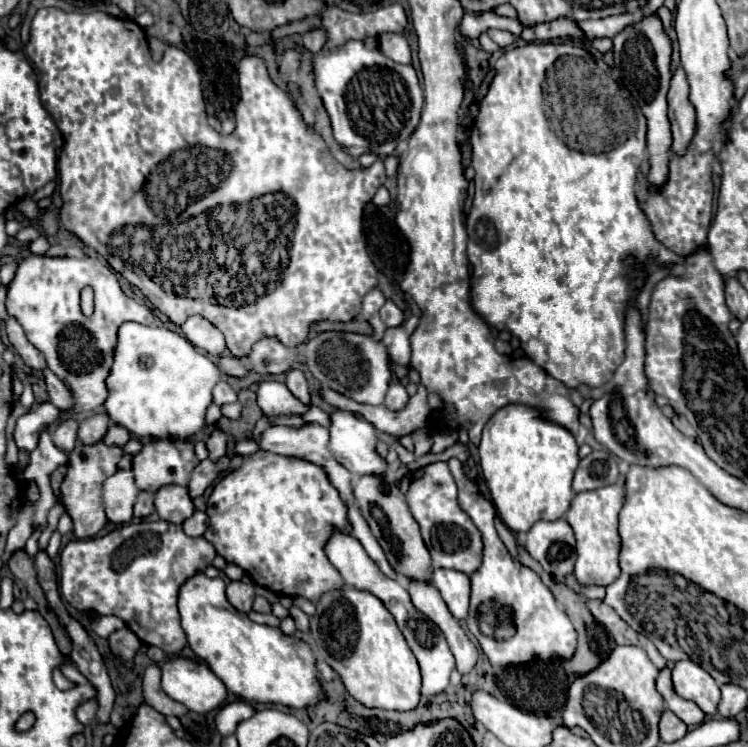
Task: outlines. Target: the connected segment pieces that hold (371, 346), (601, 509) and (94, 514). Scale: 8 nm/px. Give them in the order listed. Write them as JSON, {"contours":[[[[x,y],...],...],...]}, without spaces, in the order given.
{"contours":[[[[321,332],[313,340],[303,344],[303,358],[307,370],[327,388],[361,404],[383,404],[391,374],[405,376],[403,366],[389,368],[387,350],[383,342],[375,342],[371,336],[351,332]]],[[[623,484],[581,492],[581,494],[575,494],[575,498],[571,500],[567,522],[571,524],[577,540],[575,544],[577,562],[575,562],[573,574],[581,586],[591,586],[591,584],[609,586],[621,572],[617,566],[617,558],[621,550],[621,538],[617,534],[617,516],[623,506],[623,500],[625,500]]],[[[103,440],[93,446],[77,442],[73,454],[69,456],[69,464],[67,464],[69,470],[61,484],[61,502],[69,512],[69,516],[73,518],[73,532],[77,538],[95,536],[105,526],[107,518],[101,502],[101,486],[105,478],[117,472],[117,462],[121,460],[121,456],[123,456],[121,446],[107,446]]]]}

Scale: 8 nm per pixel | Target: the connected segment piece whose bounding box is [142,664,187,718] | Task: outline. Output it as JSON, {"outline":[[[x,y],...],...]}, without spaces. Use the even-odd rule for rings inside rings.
{"outline":[[[157,664],[149,666],[142,676],[142,691],[145,702],[161,712],[163,716],[185,716],[187,708],[175,700],[171,700],[163,690],[161,690],[161,670]]]}

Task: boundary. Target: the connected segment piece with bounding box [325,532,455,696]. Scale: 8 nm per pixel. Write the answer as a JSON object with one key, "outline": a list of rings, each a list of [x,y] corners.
{"outline":[[[335,532],[327,546],[325,546],[325,552],[327,552],[327,558],[331,560],[331,564],[339,570],[341,578],[345,580],[345,584],[349,588],[355,588],[355,590],[365,590],[365,592],[371,592],[373,596],[377,596],[385,608],[393,614],[399,630],[403,632],[409,648],[413,650],[419,666],[421,666],[421,676],[423,676],[423,688],[421,688],[421,694],[423,696],[433,696],[433,694],[439,694],[443,692],[447,686],[449,686],[449,676],[455,668],[455,658],[445,642],[445,636],[441,634],[441,630],[437,630],[437,626],[433,622],[429,622],[429,618],[425,618],[425,614],[421,614],[411,598],[409,598],[409,592],[403,584],[399,584],[397,580],[391,580],[387,578],[379,568],[377,564],[365,554],[365,550],[361,550],[361,542],[357,542],[357,538],[353,536],[347,536],[347,534],[341,534],[341,532]]]}

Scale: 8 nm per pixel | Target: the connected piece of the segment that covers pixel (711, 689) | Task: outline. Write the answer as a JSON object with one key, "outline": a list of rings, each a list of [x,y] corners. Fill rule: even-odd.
{"outline":[[[679,660],[673,668],[671,680],[681,698],[695,702],[709,716],[717,714],[717,702],[721,700],[719,686],[699,664],[691,660]]]}

